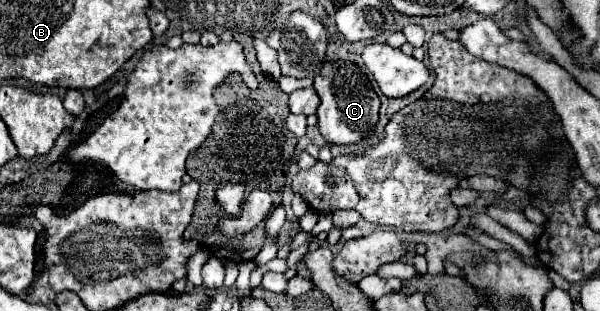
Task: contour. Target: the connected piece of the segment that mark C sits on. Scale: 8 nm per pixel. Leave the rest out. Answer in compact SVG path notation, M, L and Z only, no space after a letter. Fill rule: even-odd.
M328 61L320 75L314 77L314 89L320 97L318 129L322 137L332 145L360 143L364 137L374 137L372 127L378 125L380 99L372 89L368 77L350 61Z

